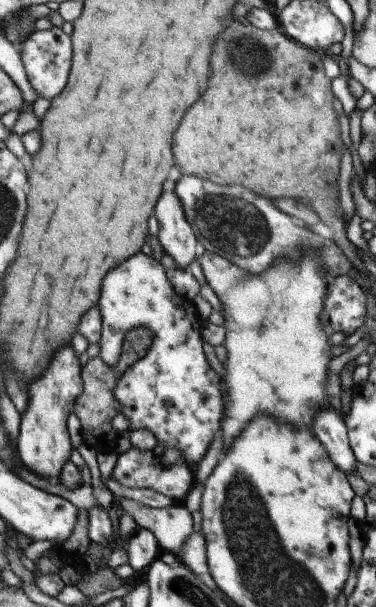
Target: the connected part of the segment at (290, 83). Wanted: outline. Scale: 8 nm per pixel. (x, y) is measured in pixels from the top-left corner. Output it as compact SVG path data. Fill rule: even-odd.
M235 20L217 36L211 56L213 76L207 92L199 98L199 102L195 102L195 106L189 110L191 114L181 120L181 126L175 132L175 158L185 174L219 180L219 184L239 182L267 198L307 198L311 210L332 230L332 241L341 250L343 242L349 242L341 218L336 183L343 144L335 104L331 104L331 79L327 78L327 72L323 72L324 53L306 48L294 37L283 34L279 27L259 29ZM251 114L263 120L263 132L257 132L251 126L247 118ZM253 142L257 144L257 152L247 154L243 146L253 146Z

